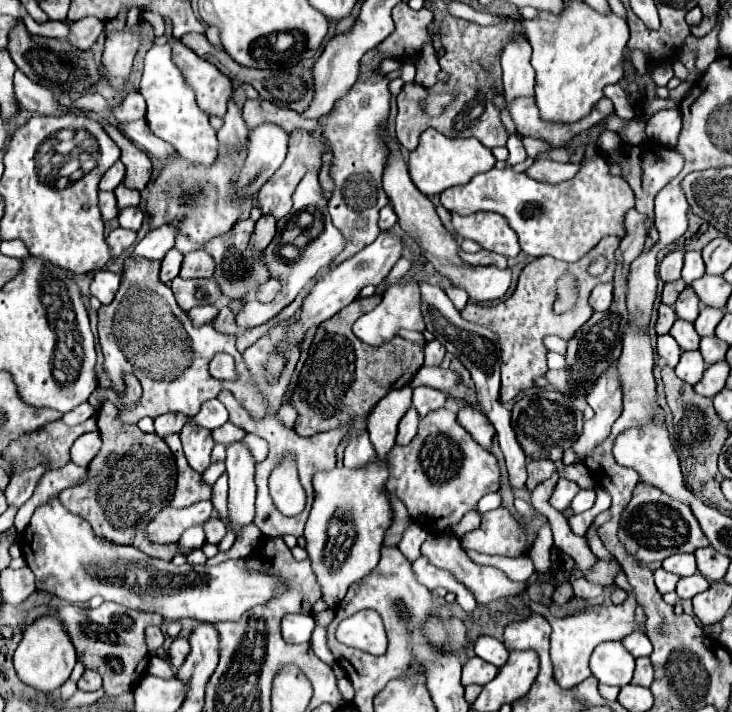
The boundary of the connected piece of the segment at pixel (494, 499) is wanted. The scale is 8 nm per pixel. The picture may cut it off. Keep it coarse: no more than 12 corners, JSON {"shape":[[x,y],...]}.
{"shape":[[500,493],[484,495],[478,505],[482,513],[500,507]]}

